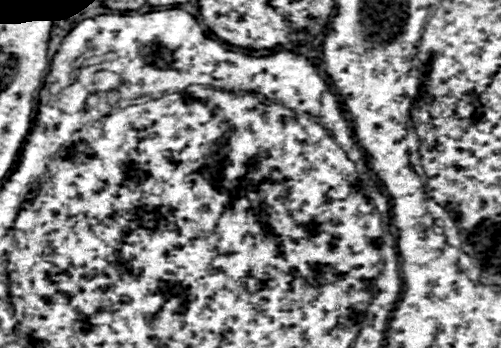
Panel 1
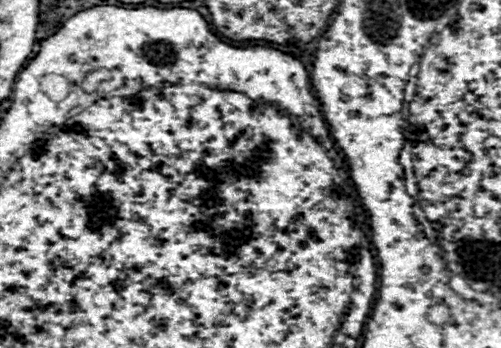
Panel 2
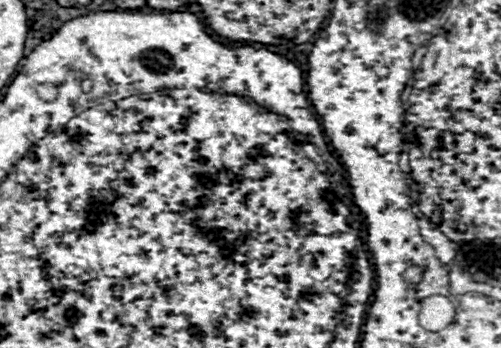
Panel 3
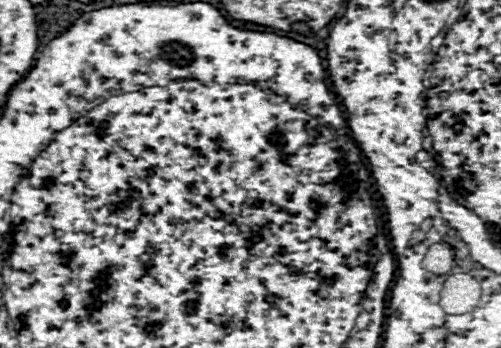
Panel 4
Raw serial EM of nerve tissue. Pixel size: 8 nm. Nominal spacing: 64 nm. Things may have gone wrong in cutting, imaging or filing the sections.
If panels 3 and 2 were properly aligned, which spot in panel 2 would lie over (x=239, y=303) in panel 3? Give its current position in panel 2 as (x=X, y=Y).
(x=243, y=300)

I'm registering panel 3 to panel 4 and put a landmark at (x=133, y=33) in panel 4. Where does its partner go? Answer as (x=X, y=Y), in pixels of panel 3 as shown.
(x=117, y=42)

